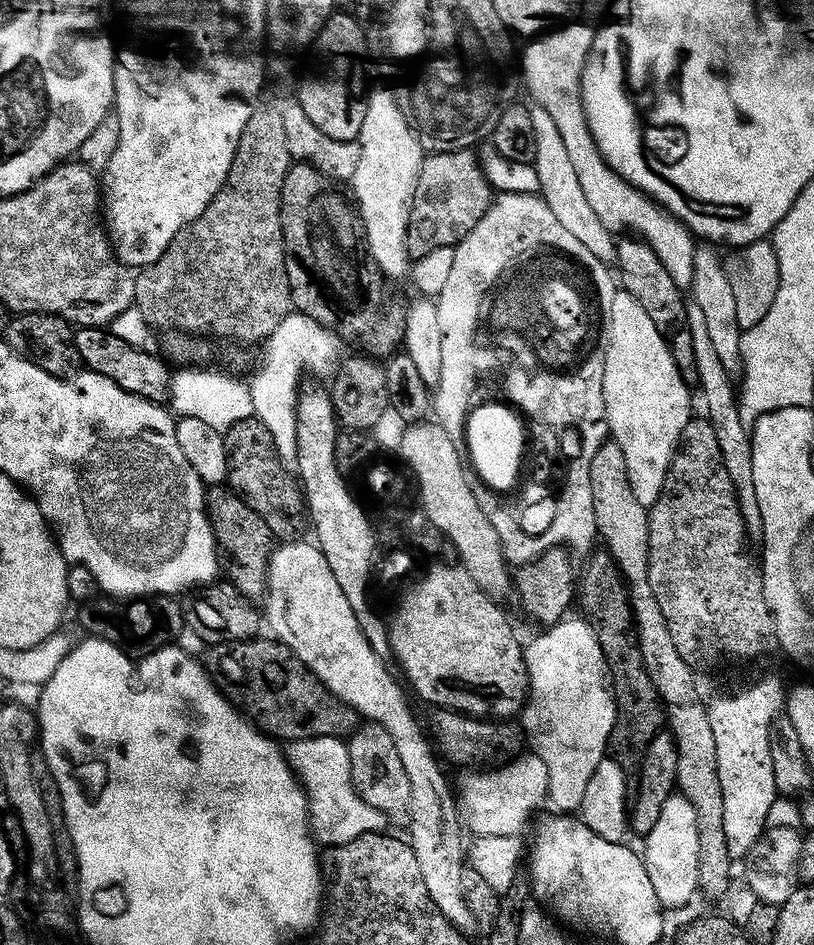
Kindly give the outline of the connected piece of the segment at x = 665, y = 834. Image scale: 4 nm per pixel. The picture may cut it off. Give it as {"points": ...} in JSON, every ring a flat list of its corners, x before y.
{"points":[[678,789,672,790,669,803,662,806,654,827,644,837,642,844,645,848,642,850,642,859,650,882,653,883,654,894,658,895,665,909,682,907,699,889,699,846,695,809]]}

